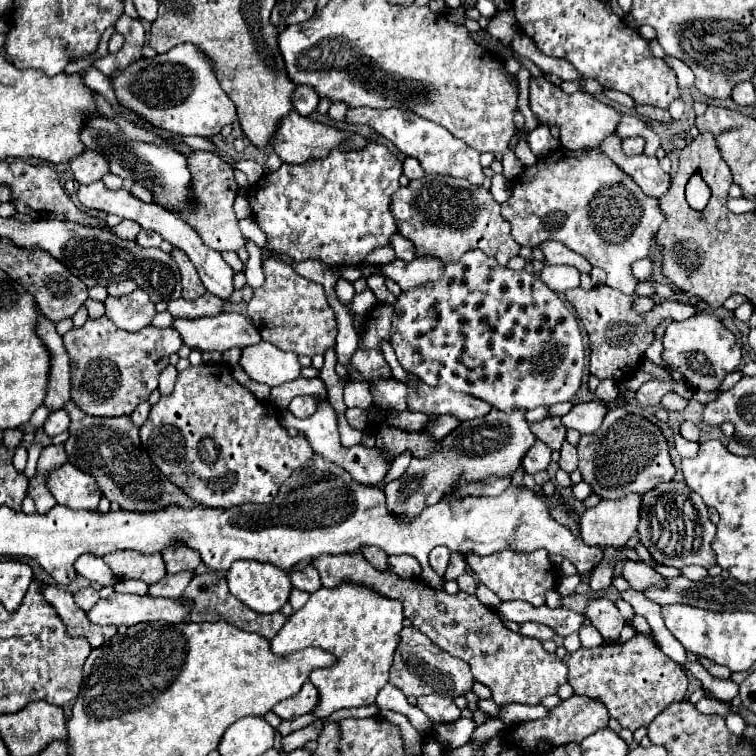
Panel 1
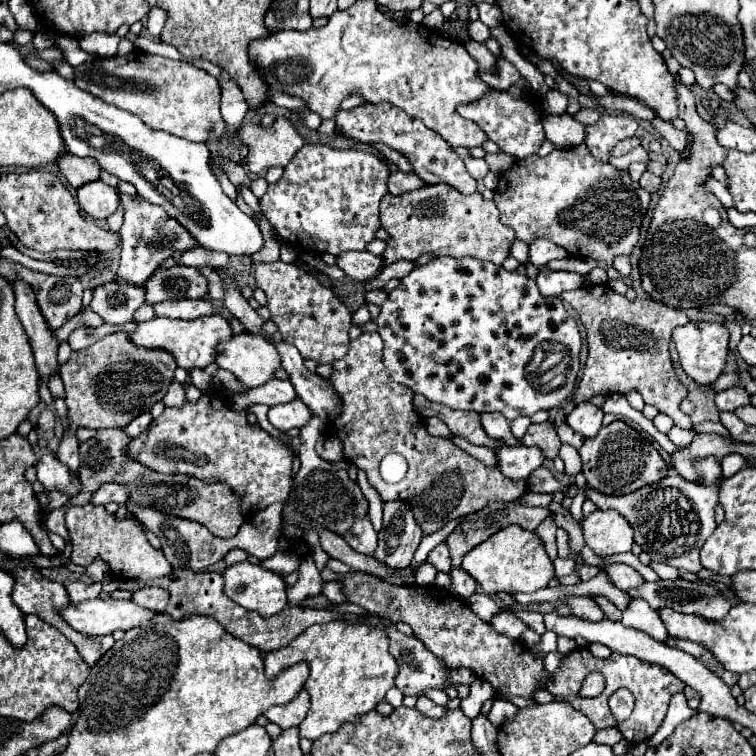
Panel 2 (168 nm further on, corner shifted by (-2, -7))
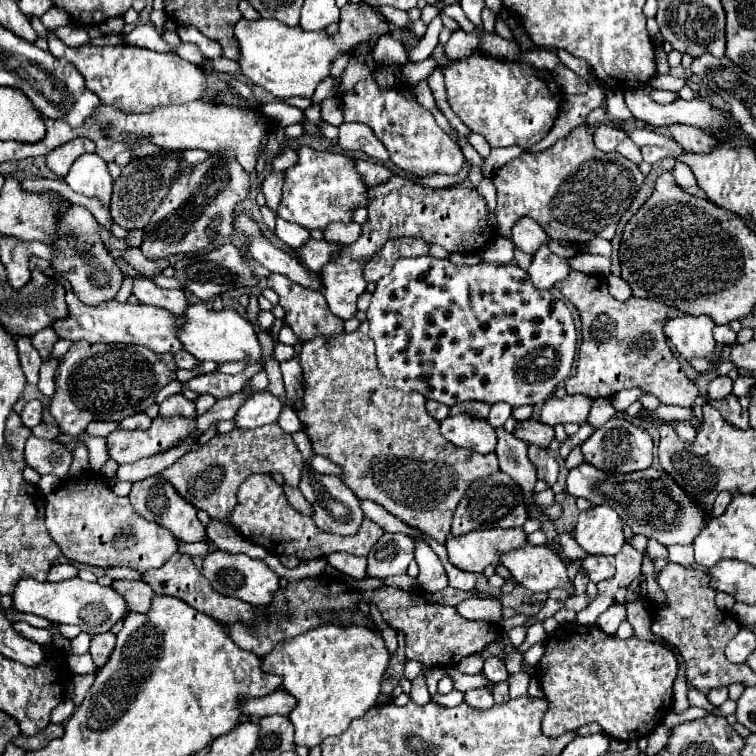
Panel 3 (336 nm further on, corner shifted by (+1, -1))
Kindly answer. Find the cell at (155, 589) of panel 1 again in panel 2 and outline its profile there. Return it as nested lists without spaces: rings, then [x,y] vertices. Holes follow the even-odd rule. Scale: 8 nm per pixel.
[[[145,587],[133,593],[133,603],[153,611],[165,611],[167,601],[169,601],[169,591],[161,587]]]

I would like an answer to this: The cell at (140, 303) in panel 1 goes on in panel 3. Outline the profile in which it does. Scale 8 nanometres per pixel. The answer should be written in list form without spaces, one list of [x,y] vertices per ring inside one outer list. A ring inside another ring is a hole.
[[[70,203],[70,213],[62,217],[62,233],[58,233],[58,241],[46,241],[54,249],[58,249],[58,255],[50,259],[50,267],[54,269],[54,273],[62,273],[70,281],[72,291],[86,305],[98,305],[106,299],[114,299],[124,281],[120,265],[110,255],[110,249],[98,231],[100,225],[96,217],[86,207]]]

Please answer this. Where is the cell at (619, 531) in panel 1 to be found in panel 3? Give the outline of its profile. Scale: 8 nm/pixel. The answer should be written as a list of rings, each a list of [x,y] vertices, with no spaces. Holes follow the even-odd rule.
[[[596,505],[580,513],[574,537],[588,555],[616,555],[624,545],[622,525],[612,507]]]

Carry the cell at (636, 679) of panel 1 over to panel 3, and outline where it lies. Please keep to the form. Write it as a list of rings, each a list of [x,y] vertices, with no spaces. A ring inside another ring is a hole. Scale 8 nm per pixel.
[[[576,625],[574,631],[554,633],[546,639],[544,655],[536,669],[544,699],[550,703],[542,721],[542,731],[546,731],[548,737],[560,737],[568,731],[576,731],[586,723],[598,723],[610,739],[636,741],[648,737],[672,709],[672,685],[676,679],[676,669],[678,661],[674,653],[654,641],[642,641],[636,637],[620,639],[616,635],[604,633],[596,625]]]

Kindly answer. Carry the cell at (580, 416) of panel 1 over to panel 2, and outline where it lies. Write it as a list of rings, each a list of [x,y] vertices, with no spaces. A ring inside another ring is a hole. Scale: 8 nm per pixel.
[[[579,403],[569,415],[567,415],[567,425],[575,431],[581,433],[583,437],[595,437],[597,431],[603,425],[603,409],[591,405],[591,403]]]

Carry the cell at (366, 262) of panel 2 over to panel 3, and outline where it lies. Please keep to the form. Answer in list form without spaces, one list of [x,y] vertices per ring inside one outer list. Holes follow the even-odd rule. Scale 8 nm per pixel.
[[[308,239],[302,247],[294,249],[294,255],[312,271],[320,271],[330,259],[332,255],[340,249],[342,245],[334,245],[334,243],[326,243],[324,239]]]

